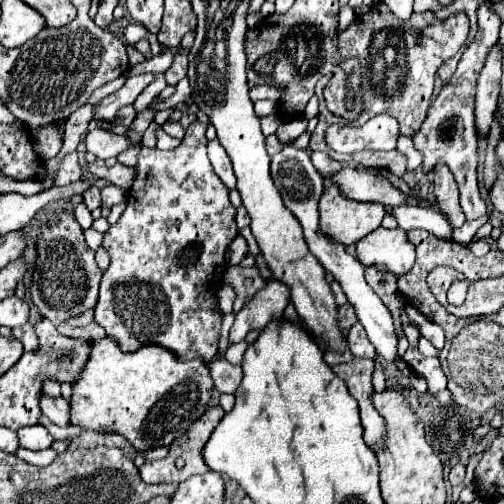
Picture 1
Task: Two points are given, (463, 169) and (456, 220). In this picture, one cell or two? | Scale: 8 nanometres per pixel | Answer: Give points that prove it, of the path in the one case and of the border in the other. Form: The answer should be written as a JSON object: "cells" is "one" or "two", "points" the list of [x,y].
{"cells":"two","points":[[433,171],[434,167],[439,163],[446,164],[447,168],[450,168],[459,187],[460,205],[467,220]]}

